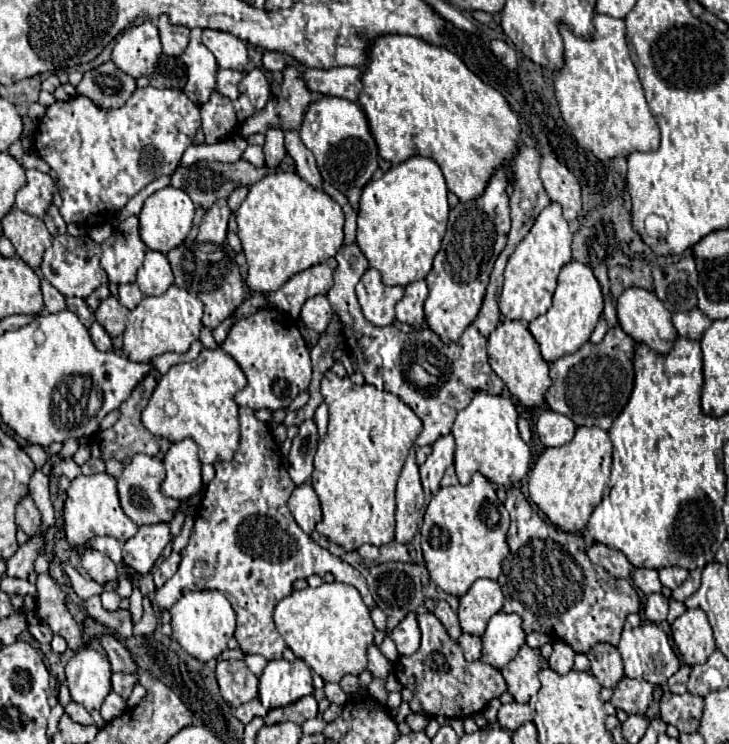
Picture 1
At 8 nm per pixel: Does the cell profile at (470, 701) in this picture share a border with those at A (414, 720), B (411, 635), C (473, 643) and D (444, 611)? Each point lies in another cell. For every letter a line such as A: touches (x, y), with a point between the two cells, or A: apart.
A: touches (421, 714)
B: touches (420, 639)
C: touches (463, 654)
D: touches (443, 625)

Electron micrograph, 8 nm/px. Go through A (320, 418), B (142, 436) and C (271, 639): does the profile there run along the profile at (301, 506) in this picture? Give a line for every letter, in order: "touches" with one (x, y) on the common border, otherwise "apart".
A: apart
B: apart
C: touches (293, 516)

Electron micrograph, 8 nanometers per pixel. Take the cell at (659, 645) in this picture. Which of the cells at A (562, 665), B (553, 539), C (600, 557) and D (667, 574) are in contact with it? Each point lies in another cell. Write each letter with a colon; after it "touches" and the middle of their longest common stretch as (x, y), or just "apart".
A: apart
B: touches (620, 636)
C: apart
D: apart

